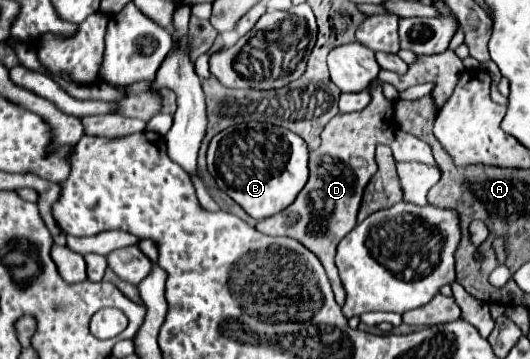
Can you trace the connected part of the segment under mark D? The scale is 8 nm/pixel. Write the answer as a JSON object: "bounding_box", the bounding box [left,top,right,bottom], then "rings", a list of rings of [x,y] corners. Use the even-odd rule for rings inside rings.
{"bounding_box":[256,83,440,305],"rings":[[[372,83],[370,87],[370,103],[358,111],[358,113],[344,113],[336,115],[322,131],[322,143],[318,149],[310,151],[310,177],[296,201],[280,211],[278,215],[272,215],[268,219],[262,219],[256,223],[256,229],[264,235],[282,235],[282,237],[292,237],[304,243],[306,249],[310,249],[320,263],[326,269],[326,275],[332,283],[336,301],[344,305],[346,293],[342,289],[338,269],[334,265],[334,255],[340,239],[350,233],[356,225],[356,213],[360,207],[362,191],[368,183],[368,179],[377,171],[376,161],[374,161],[374,149],[376,145],[388,145],[394,151],[394,159],[398,163],[398,179],[400,187],[404,191],[404,201],[426,207],[426,193],[430,187],[434,187],[440,179],[440,171],[434,169],[438,167],[432,149],[420,141],[418,137],[402,131],[394,119],[392,119],[392,101],[384,97],[384,89],[380,83]],[[404,161],[416,161],[416,163],[404,163]],[[342,163],[342,165],[340,165]],[[424,165],[432,167],[424,167]]]}

